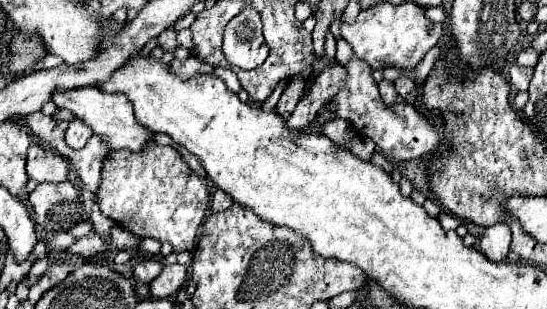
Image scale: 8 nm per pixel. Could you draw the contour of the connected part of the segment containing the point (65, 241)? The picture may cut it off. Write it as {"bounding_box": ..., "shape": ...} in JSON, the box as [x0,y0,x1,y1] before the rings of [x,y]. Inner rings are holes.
{"bounding_box":[46,232,76,252],"shape":[[[56,232],[54,236],[50,236],[48,240],[46,240],[46,246],[48,246],[48,250],[52,252],[60,252],[60,250],[64,250],[64,248],[68,248],[68,244],[72,244],[72,242],[76,242],[76,238],[72,236],[72,234],[68,234],[68,232]]]}

